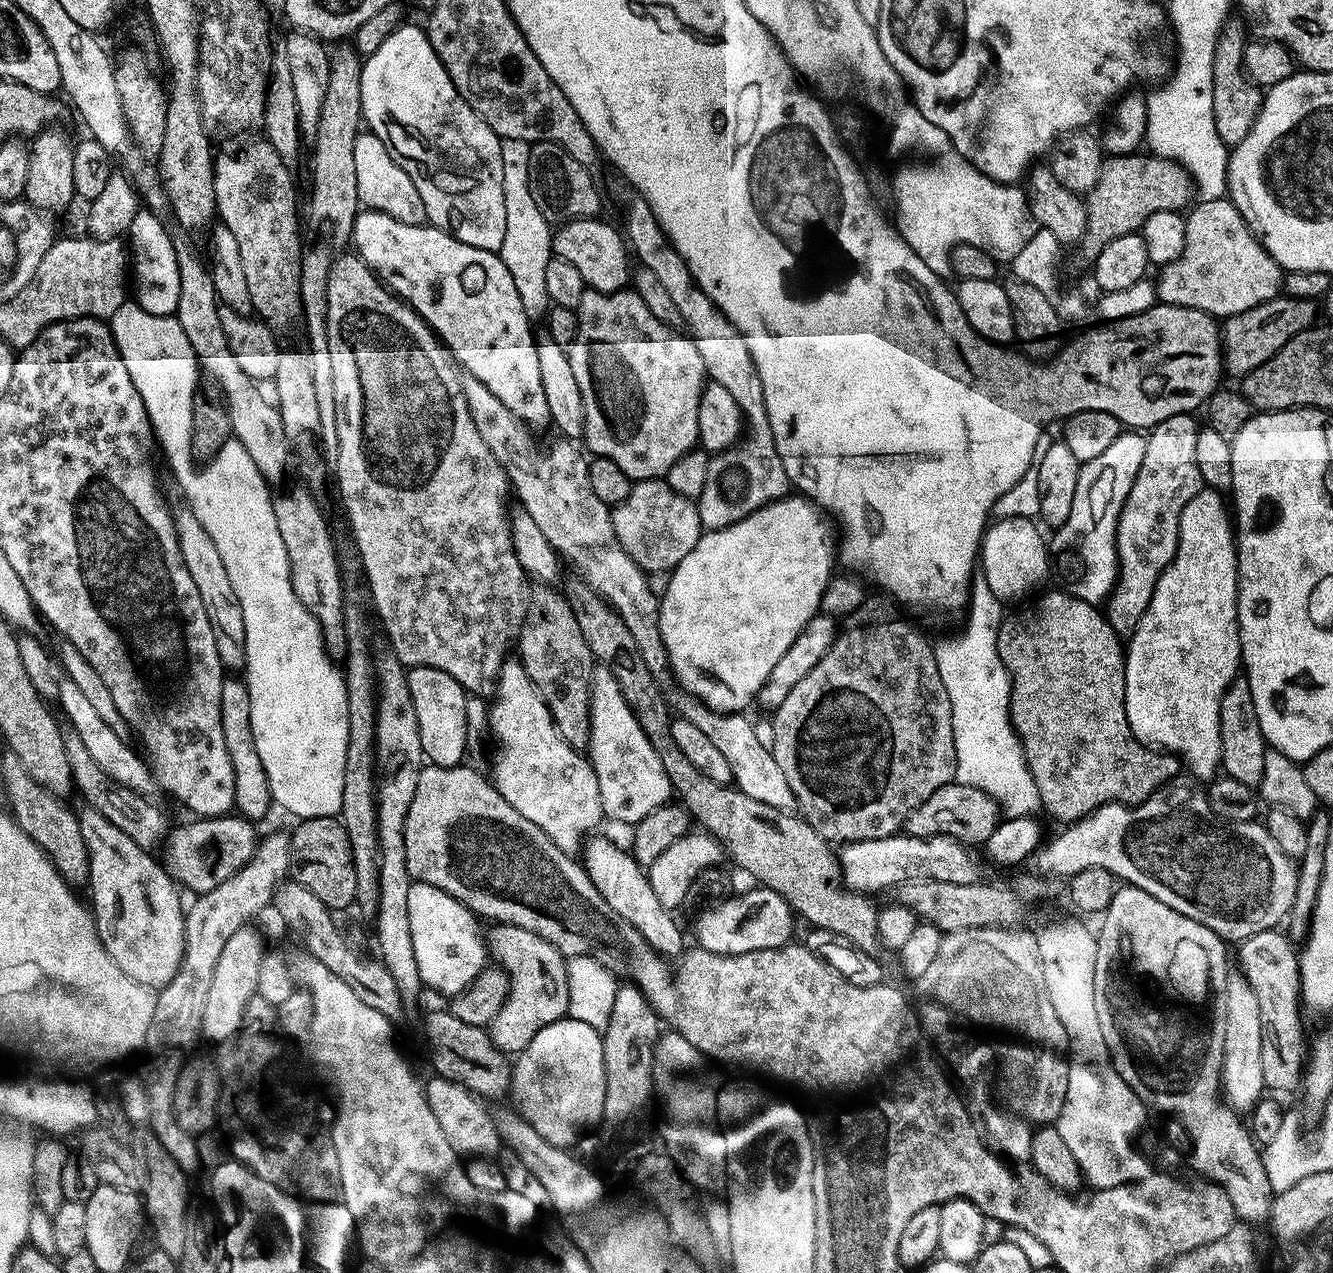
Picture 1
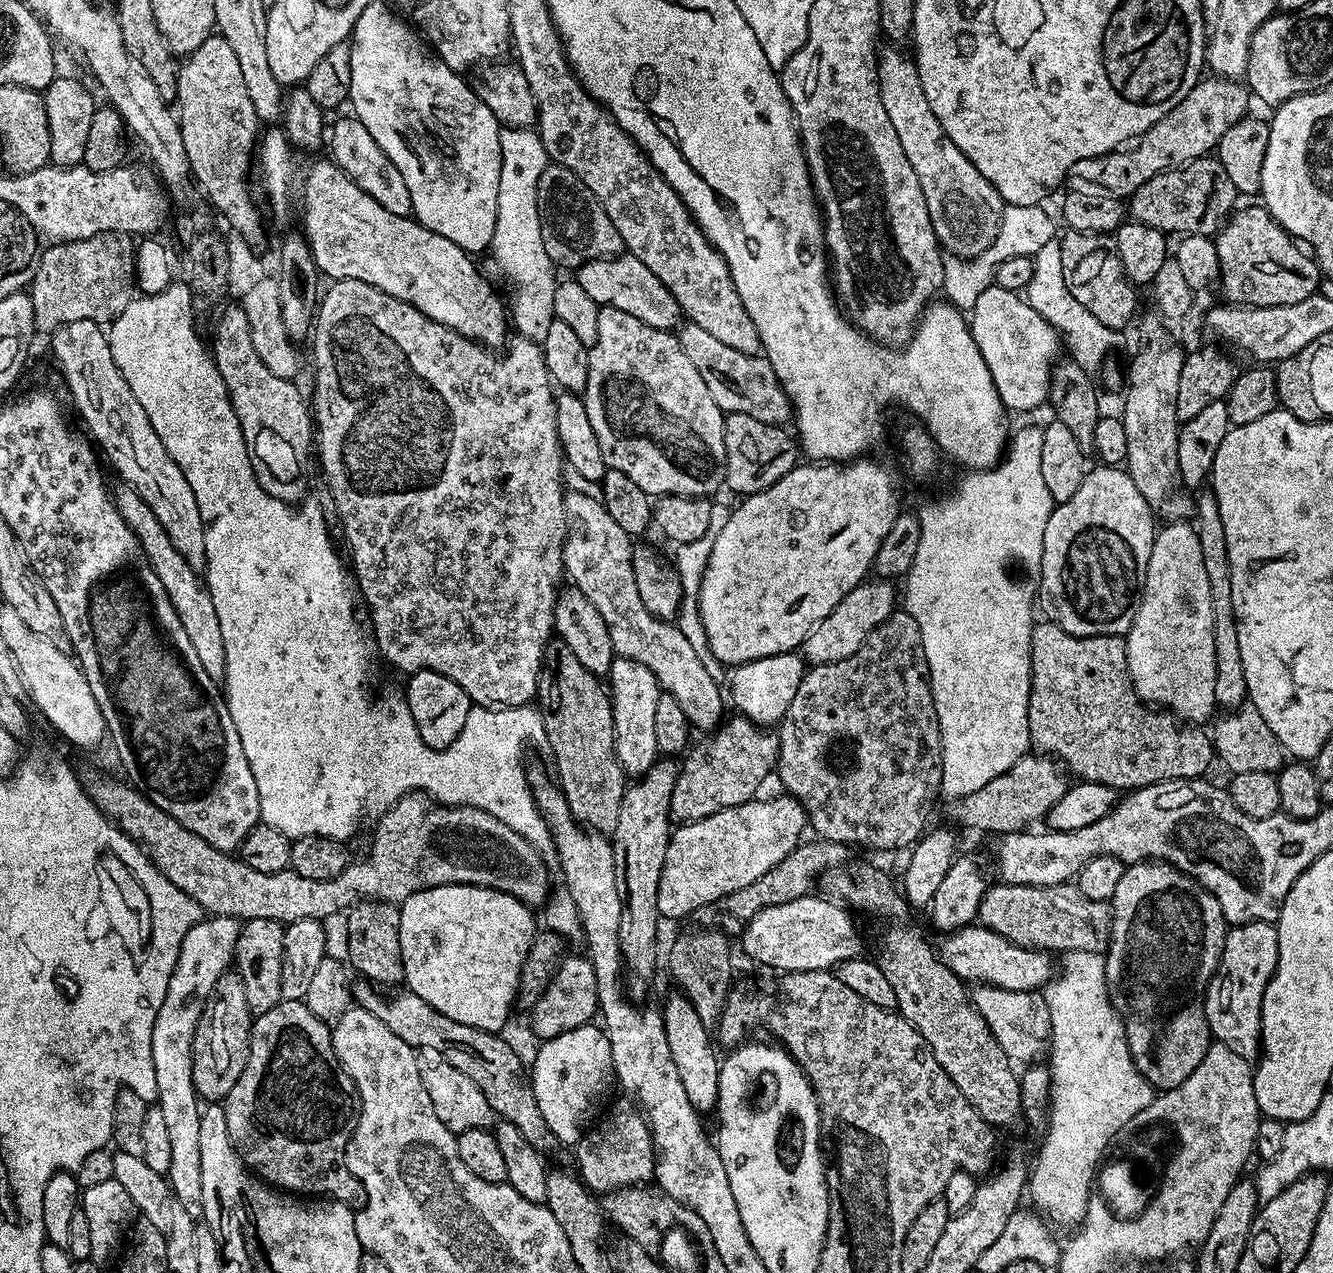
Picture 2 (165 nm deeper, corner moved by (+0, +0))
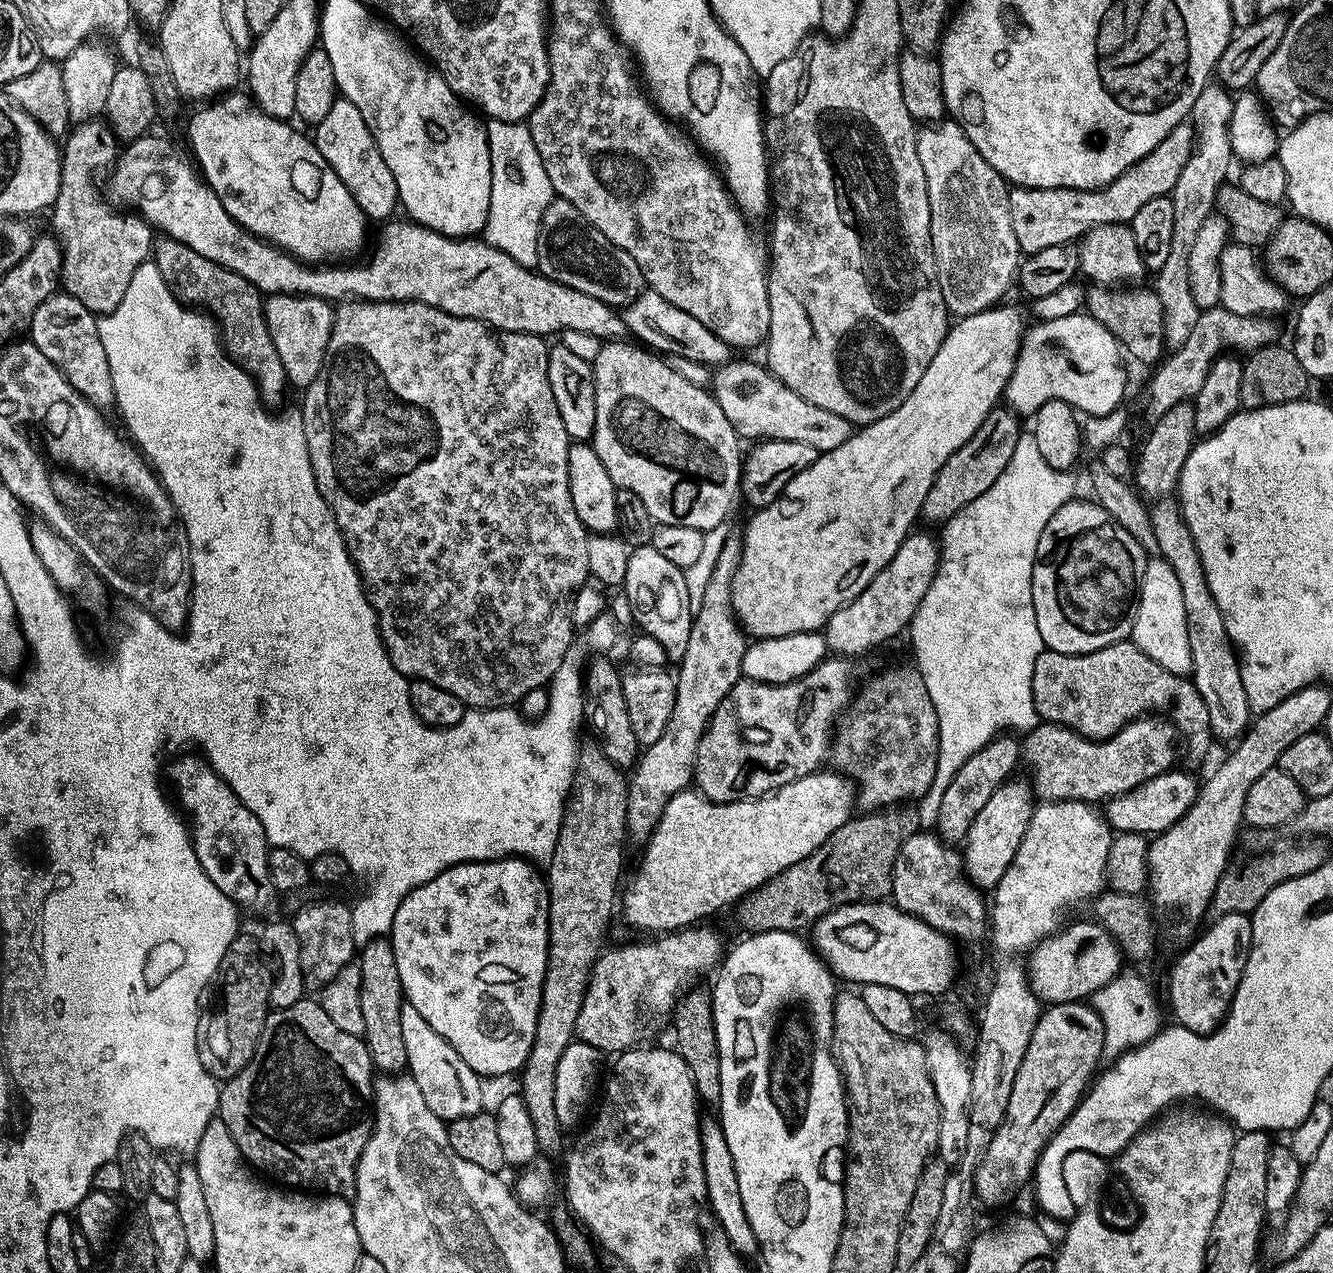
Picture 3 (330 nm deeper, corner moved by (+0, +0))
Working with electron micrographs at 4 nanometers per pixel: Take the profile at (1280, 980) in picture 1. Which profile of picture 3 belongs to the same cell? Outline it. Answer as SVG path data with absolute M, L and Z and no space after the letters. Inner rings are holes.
M1231 912L1225 916L1216 916L1208 929L1205 927L1187 945L1188 948L1176 960L1172 973L1168 976L1168 1004L1176 1015L1175 1023L1194 1034L1210 1035L1219 1028L1228 1007L1232 1005L1234 994L1238 990L1238 982L1244 973L1248 951L1252 945L1252 917L1243 912Z

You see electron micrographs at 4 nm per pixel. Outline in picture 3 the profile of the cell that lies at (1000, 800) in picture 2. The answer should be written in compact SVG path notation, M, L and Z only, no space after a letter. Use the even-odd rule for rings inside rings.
M1145 714L1141 716L1139 720L1130 720L1126 727L1115 732L1109 740L1088 740L1085 736L1079 736L1074 730L1063 728L1061 724L1049 724L1047 722L1037 724L1022 740L1022 760L1025 765L1028 763L1028 768L1032 771L1030 783L1035 799L1040 802L1047 802L1050 800L1083 800L1085 802L1097 802L1096 800L1100 800L1099 802L1107 802L1111 800L1113 796L1126 794L1130 790L1134 790L1134 786L1138 786L1150 778L1160 776L1163 772L1169 771L1169 769L1173 767L1172 759L1176 756L1176 740L1178 744L1178 733L1176 731L1176 725L1172 723L1171 719L1164 718L1164 720L1159 720L1160 718L1161 717L1156 714Z

